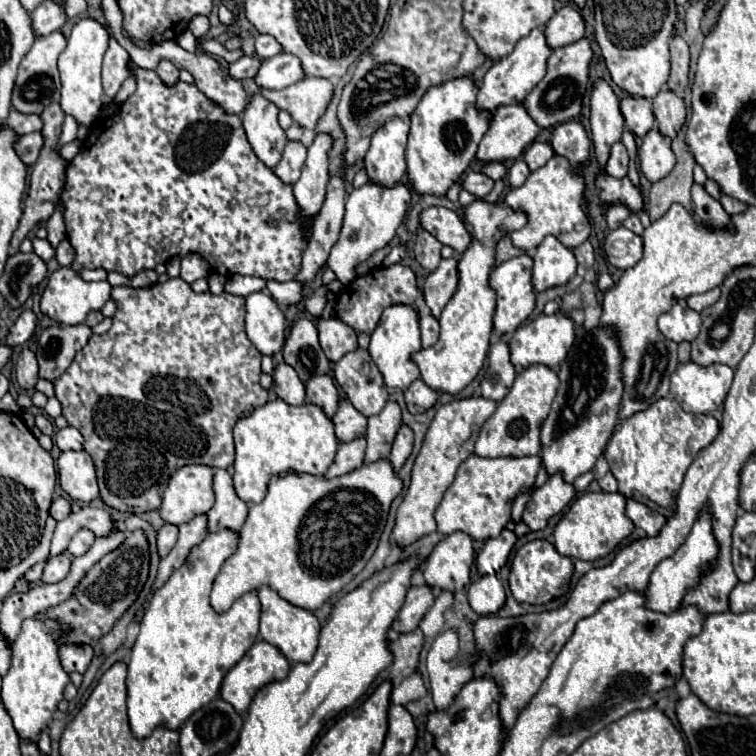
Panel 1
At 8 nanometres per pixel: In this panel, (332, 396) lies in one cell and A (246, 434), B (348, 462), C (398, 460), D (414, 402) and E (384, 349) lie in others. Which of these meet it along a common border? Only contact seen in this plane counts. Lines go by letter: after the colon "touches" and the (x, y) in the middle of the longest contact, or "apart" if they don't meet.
A: touches (320, 408)
B: apart
C: apart
D: apart
E: apart

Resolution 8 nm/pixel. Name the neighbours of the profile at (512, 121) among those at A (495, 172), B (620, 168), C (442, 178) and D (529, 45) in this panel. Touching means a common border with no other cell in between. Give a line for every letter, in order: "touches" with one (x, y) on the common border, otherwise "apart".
A: touches (493, 161)
B: apart
C: touches (482, 136)
D: touches (505, 105)

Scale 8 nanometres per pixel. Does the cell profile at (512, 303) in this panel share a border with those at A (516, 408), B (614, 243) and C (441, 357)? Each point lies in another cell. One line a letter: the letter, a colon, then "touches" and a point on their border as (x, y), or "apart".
A: apart
B: apart
C: touches (495, 294)

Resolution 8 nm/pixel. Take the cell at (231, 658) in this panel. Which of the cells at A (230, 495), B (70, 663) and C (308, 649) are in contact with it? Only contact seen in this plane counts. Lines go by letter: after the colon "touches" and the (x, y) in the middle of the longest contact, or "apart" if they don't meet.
A: touches (222, 530)
B: apart
C: touches (259, 615)

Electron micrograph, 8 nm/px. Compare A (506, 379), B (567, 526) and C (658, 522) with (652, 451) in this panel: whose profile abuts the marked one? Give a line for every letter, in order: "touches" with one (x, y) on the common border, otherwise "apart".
A: apart
B: touches (622, 494)
C: touches (635, 499)

